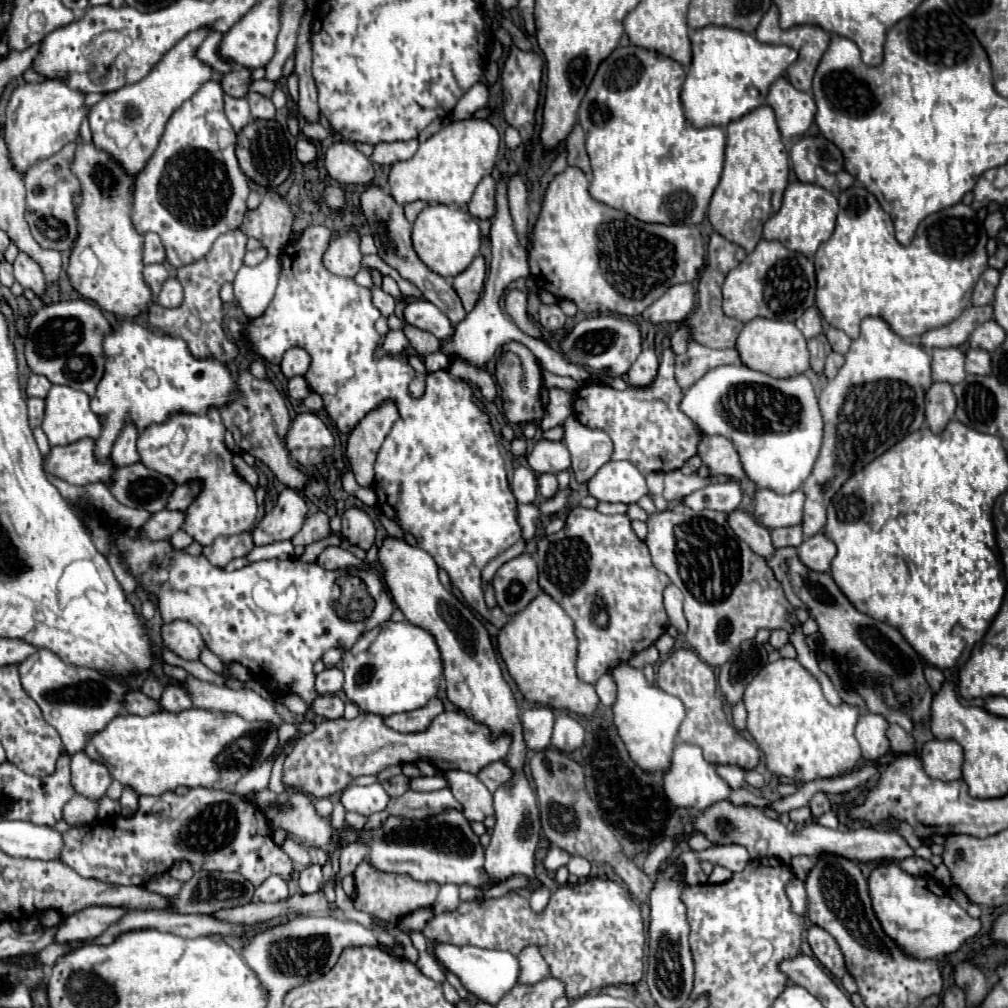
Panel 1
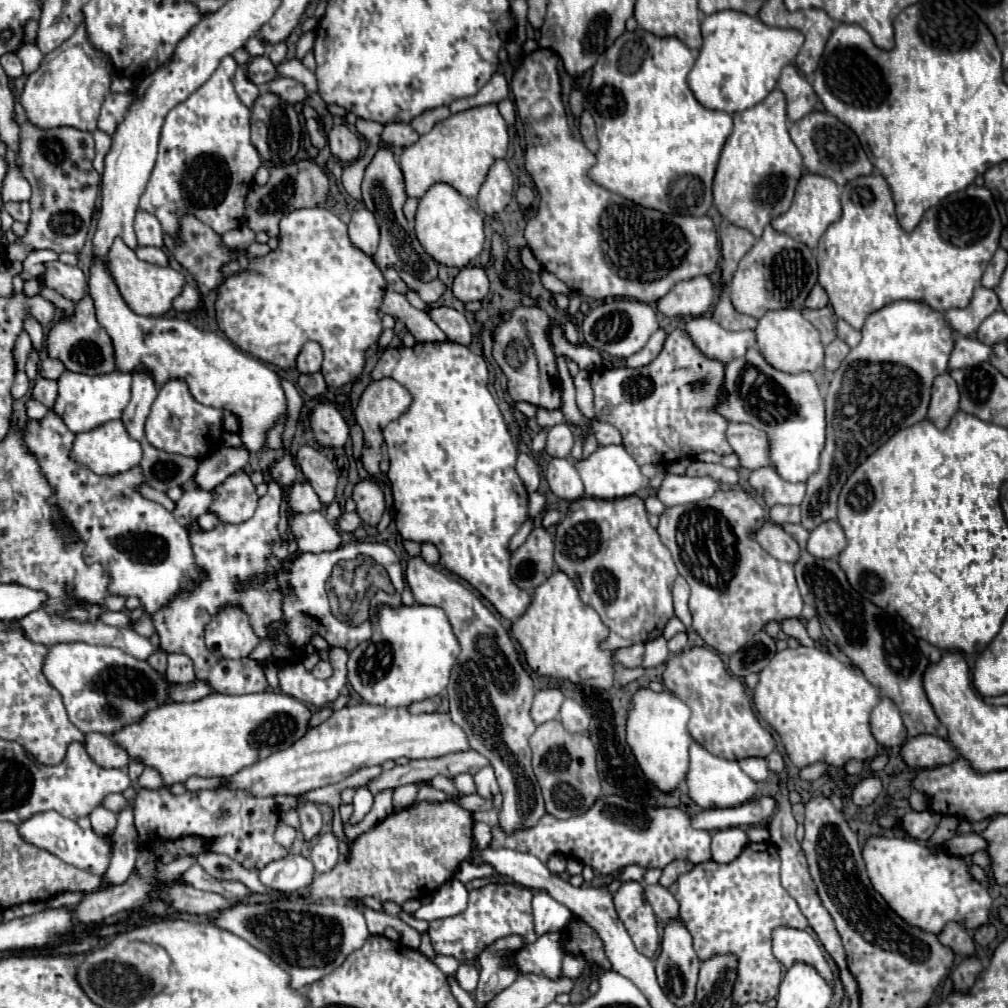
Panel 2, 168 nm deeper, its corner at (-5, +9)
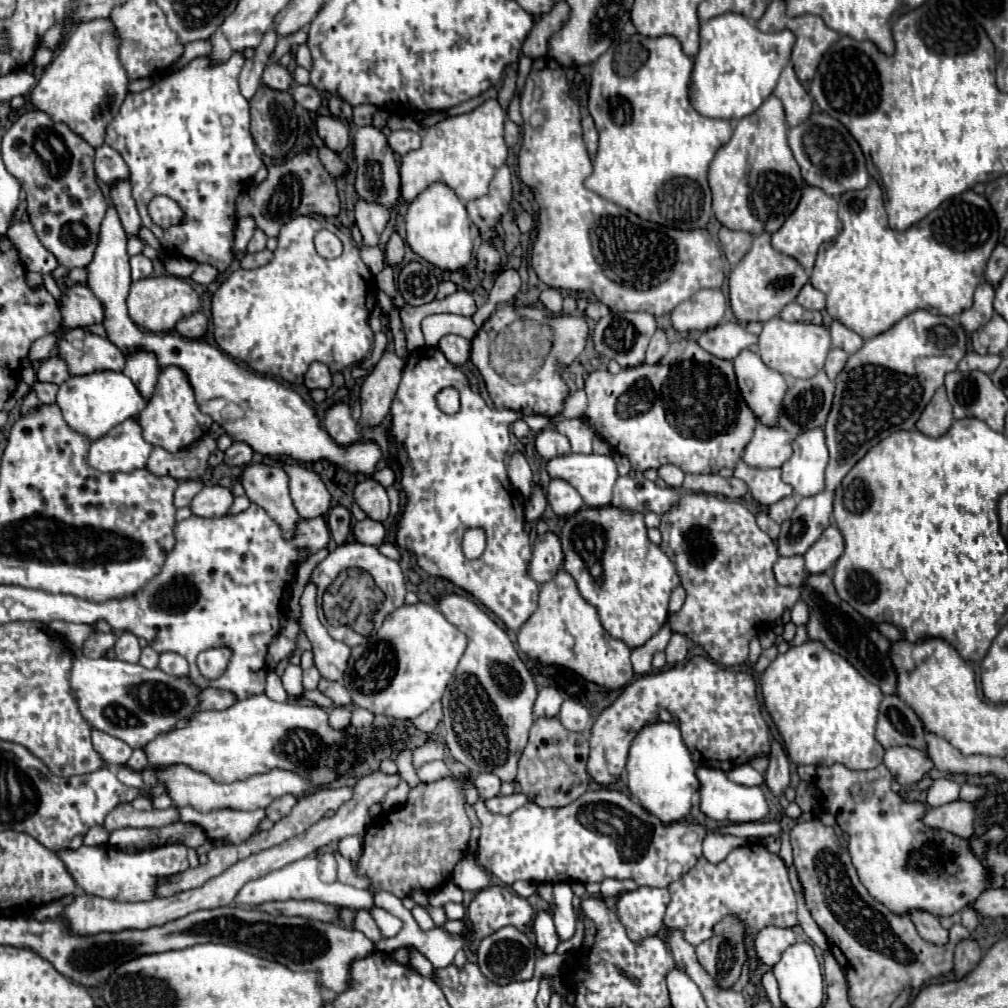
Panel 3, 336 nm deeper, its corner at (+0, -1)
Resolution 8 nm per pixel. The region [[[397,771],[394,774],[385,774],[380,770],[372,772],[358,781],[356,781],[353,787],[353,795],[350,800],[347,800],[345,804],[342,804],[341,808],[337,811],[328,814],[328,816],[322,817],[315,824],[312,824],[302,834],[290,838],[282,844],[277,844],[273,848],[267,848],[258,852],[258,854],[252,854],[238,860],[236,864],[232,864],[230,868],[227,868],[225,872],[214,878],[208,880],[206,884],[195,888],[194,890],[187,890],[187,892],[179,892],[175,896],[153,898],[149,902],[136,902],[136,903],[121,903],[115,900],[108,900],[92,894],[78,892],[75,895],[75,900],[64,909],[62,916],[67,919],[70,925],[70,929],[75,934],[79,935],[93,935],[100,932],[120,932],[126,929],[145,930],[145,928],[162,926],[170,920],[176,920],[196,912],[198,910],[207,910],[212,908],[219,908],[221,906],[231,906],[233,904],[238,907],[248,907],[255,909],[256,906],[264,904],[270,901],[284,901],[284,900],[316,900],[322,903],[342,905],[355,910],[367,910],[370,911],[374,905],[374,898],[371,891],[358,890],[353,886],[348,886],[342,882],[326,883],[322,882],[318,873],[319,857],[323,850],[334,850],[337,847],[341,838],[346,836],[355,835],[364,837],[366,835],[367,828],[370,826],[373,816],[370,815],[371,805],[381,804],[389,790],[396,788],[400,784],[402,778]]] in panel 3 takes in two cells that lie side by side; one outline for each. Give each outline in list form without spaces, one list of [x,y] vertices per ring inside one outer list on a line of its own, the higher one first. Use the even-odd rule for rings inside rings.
[[[376,770],[376,772],[360,778],[354,784],[352,798],[342,804],[337,811],[322,817],[305,832],[282,842],[282,844],[277,844],[273,848],[267,848],[262,852],[258,852],[258,854],[252,854],[247,858],[243,858],[243,860],[238,860],[236,864],[232,864],[225,872],[214,876],[200,888],[179,892],[175,896],[157,896],[149,902],[136,903],[121,903],[101,898],[101,896],[78,892],[75,895],[75,900],[64,909],[61,915],[67,919],[71,931],[75,934],[93,935],[100,932],[120,932],[126,929],[145,930],[145,928],[162,926],[170,920],[182,918],[198,910],[231,906],[234,904],[234,897],[236,897],[237,892],[242,889],[246,882],[257,880],[257,878],[262,878],[270,872],[278,871],[286,865],[308,856],[311,852],[334,850],[340,839],[346,836],[364,837],[373,819],[373,816],[370,815],[371,805],[381,804],[387,792],[400,784],[402,778],[398,773],[397,771],[394,774],[385,774],[385,772]]]
[[[314,851],[301,860],[286,865],[284,868],[270,872],[257,880],[246,882],[242,889],[234,897],[234,904],[238,907],[248,907],[255,909],[256,906],[270,901],[284,900],[316,900],[322,903],[342,905],[355,910],[370,911],[374,905],[374,898],[371,891],[358,890],[353,886],[348,886],[342,882],[326,883],[322,882],[318,873],[319,857],[321,852]]]

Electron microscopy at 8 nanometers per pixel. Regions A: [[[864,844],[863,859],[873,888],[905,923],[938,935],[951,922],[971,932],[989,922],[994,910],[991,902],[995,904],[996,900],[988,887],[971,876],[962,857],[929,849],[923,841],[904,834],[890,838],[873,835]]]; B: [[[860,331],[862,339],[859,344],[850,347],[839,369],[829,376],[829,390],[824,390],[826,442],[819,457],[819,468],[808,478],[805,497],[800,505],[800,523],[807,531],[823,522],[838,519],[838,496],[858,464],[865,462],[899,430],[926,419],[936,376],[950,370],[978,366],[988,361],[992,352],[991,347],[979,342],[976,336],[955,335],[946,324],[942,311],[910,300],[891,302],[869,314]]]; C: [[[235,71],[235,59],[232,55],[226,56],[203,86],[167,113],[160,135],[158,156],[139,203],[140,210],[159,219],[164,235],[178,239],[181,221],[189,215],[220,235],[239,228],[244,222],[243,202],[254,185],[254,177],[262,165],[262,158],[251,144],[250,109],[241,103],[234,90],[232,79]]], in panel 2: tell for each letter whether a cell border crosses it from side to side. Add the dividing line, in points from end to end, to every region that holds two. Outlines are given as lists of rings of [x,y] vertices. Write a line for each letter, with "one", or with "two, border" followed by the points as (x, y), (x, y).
A: one
B: two, border (955, 335), (947, 360), (946, 368), (948, 370)
C: one

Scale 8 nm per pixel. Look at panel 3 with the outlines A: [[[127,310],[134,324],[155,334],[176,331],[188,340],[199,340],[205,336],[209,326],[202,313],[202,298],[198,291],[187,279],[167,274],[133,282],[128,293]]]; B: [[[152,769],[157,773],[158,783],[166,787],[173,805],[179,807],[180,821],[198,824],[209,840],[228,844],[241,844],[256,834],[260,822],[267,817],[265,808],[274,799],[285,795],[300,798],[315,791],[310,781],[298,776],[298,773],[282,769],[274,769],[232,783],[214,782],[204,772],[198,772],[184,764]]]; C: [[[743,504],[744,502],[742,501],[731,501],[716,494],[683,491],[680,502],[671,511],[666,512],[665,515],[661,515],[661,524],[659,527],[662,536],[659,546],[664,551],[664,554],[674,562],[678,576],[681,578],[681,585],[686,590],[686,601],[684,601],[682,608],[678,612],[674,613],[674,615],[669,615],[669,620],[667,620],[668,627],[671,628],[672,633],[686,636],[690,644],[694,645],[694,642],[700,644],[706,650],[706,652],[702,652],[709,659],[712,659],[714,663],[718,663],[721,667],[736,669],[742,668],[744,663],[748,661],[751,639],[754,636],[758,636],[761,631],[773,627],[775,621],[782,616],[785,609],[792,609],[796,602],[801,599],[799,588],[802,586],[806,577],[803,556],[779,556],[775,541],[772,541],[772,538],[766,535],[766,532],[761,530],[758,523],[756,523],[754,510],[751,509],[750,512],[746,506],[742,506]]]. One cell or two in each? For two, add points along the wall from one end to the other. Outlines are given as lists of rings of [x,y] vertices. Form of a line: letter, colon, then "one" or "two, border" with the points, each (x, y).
A: two, border (201, 311), (192, 312), (184, 316), (174, 326), (175, 330)
B: two, border (179, 808), (187, 805), (202, 812), (225, 807), (242, 810), (260, 807), (264, 809)
C: two, border (779, 556), (774, 561), (772, 567), (775, 578), (784, 586), (798, 589)

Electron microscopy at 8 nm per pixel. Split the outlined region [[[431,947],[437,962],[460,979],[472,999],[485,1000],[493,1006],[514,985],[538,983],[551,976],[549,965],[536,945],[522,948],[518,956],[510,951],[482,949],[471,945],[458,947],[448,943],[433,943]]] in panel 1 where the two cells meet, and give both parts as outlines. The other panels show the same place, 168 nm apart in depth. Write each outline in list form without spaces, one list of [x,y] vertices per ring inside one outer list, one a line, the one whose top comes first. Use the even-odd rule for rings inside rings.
[[[433,943],[431,947],[435,952],[437,962],[460,979],[472,999],[485,1000],[493,1006],[496,1006],[498,1000],[502,999],[510,988],[517,985],[519,975],[521,975],[519,959],[510,951],[482,949],[471,945],[458,947],[448,943]]]
[[[536,945],[522,948],[517,957],[521,967],[517,984],[533,984],[550,978],[549,965]]]

